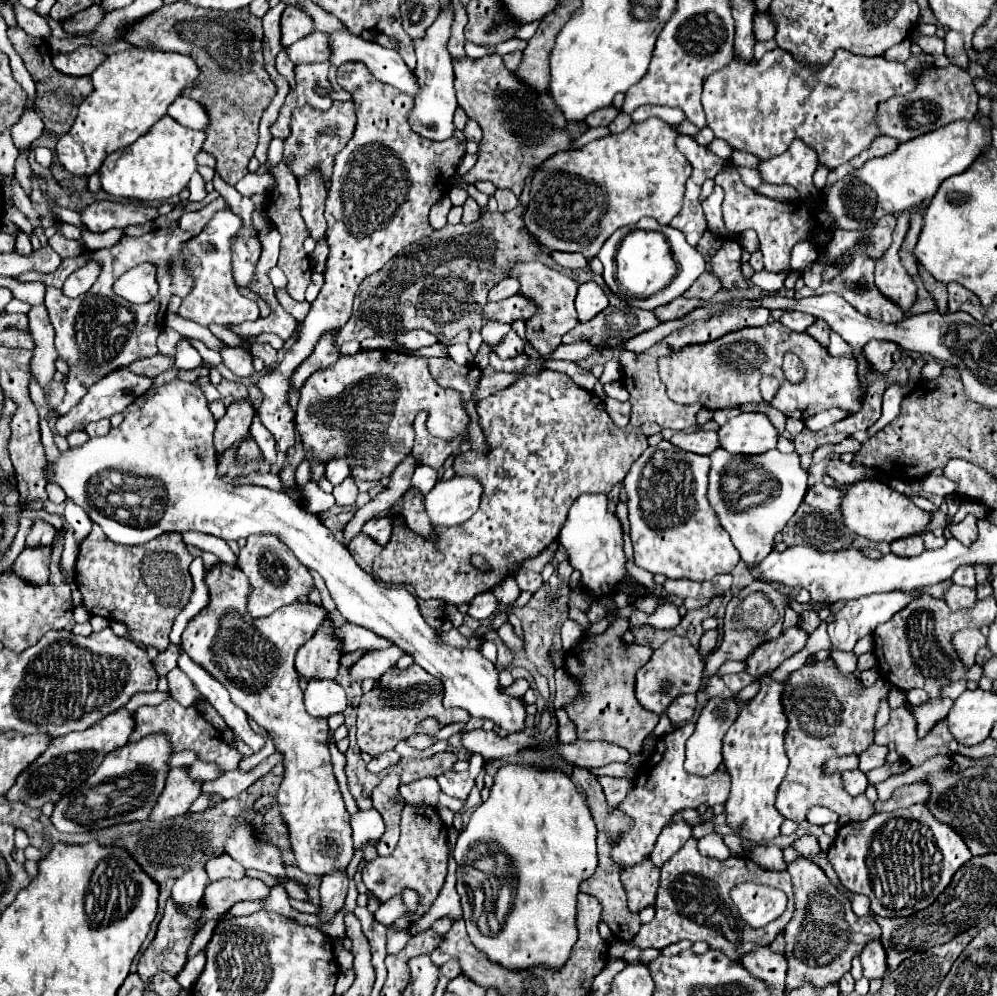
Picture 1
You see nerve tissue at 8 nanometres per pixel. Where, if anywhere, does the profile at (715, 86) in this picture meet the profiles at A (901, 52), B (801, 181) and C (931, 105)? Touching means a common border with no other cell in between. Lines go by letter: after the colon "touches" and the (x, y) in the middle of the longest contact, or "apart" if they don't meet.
A: touches (896, 59)
B: touches (791, 144)
C: touches (896, 98)

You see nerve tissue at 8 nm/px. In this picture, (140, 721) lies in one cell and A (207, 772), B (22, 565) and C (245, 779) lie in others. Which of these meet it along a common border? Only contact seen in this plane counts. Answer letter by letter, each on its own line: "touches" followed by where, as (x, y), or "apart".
A: touches (213, 763)
B: apart
C: touches (229, 771)

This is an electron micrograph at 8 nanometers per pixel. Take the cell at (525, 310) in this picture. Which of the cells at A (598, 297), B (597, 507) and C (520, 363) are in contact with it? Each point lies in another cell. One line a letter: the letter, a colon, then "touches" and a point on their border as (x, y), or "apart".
A: apart
B: apart
C: apart

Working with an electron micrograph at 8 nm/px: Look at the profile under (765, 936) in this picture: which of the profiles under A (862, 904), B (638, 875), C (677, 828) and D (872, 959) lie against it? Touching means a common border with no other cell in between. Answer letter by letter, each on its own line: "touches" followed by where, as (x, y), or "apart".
A: apart
B: touches (657, 887)
C: touches (675, 853)
D: apart

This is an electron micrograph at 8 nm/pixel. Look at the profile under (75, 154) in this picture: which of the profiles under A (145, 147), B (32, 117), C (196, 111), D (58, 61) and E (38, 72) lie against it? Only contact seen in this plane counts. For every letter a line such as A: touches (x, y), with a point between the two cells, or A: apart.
A: touches (130, 143)
B: apart
C: touches (171, 103)
D: touches (98, 65)
E: touches (77, 110)

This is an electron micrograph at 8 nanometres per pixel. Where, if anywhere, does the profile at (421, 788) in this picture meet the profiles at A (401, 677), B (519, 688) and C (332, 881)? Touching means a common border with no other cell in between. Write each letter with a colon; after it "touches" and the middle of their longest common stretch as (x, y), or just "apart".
A: apart
B: apart
C: apart

